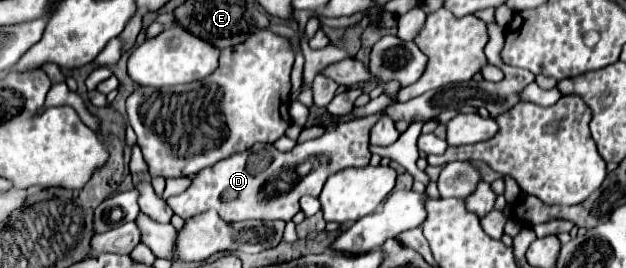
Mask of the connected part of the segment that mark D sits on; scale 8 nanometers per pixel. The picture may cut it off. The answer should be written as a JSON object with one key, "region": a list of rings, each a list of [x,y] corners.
{"region":[[[380,113],[358,121],[342,123],[336,131],[326,131],[318,139],[298,143],[292,151],[286,153],[278,151],[272,143],[256,143],[250,149],[232,153],[224,161],[196,173],[190,187],[180,195],[168,197],[166,203],[182,219],[190,219],[208,209],[216,209],[218,215],[228,223],[248,219],[290,221],[300,211],[300,197],[318,197],[326,179],[332,173],[346,167],[368,165],[368,133],[370,127],[378,121],[378,117]]]}

